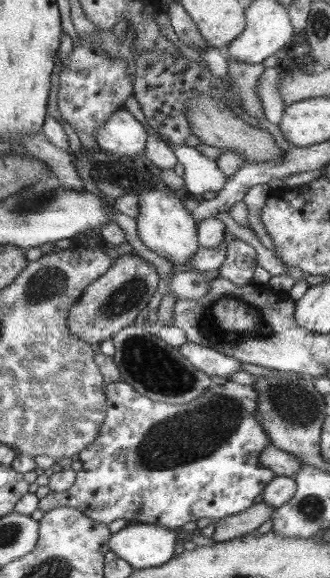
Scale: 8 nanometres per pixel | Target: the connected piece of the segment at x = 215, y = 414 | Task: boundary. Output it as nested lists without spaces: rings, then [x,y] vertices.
[[[122,380],[104,385],[105,399],[107,400],[107,413],[104,421],[100,425],[98,435],[93,439],[90,445],[78,451],[78,459],[81,463],[80,469],[75,471],[75,478],[72,485],[62,492],[49,492],[46,496],[40,498],[37,507],[40,511],[47,512],[55,507],[73,507],[83,512],[90,519],[98,523],[112,523],[114,519],[137,519],[137,523],[161,524],[170,530],[176,530],[178,527],[188,523],[188,521],[196,521],[200,517],[208,517],[208,519],[225,518],[227,515],[240,514],[241,511],[248,510],[254,499],[260,493],[263,493],[266,485],[273,479],[275,475],[265,467],[262,467],[257,460],[258,454],[266,444],[269,443],[268,435],[265,435],[264,428],[256,418],[257,392],[253,390],[251,385],[241,385],[230,380],[225,380],[223,384],[211,383],[208,389],[188,403],[180,403],[178,405],[170,405],[168,403],[160,403],[150,401],[147,397],[141,396],[133,387]]]

